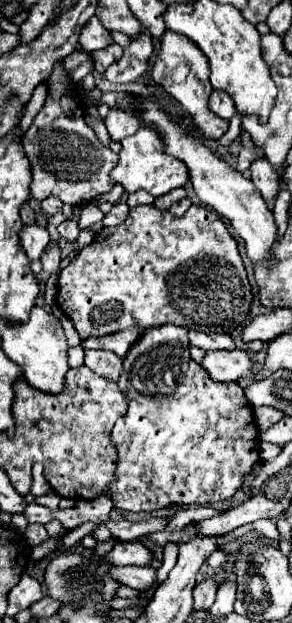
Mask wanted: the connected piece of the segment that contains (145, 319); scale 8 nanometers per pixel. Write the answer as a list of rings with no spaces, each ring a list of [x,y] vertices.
[[[136,205],[130,209],[130,215],[122,225],[98,231],[94,241],[78,251],[60,271],[56,301],[64,315],[72,319],[82,339],[102,337],[128,327],[152,329],[166,323],[194,331],[230,335],[248,319],[252,291],[236,239],[214,211],[192,205],[182,217],[176,217],[154,205]]]

